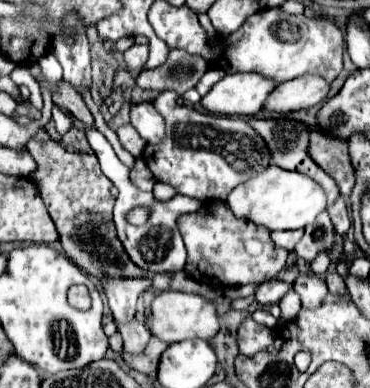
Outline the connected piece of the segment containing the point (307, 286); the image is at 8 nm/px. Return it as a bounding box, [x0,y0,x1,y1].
[295,275,327,307]

